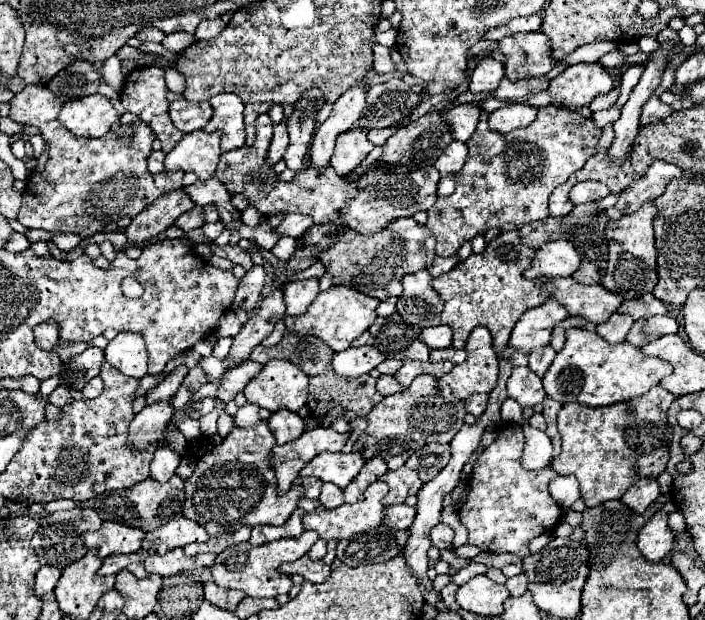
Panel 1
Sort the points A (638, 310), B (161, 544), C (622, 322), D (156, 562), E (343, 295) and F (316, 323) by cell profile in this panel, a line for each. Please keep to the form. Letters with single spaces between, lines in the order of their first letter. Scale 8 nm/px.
A
B
C
D
E F

